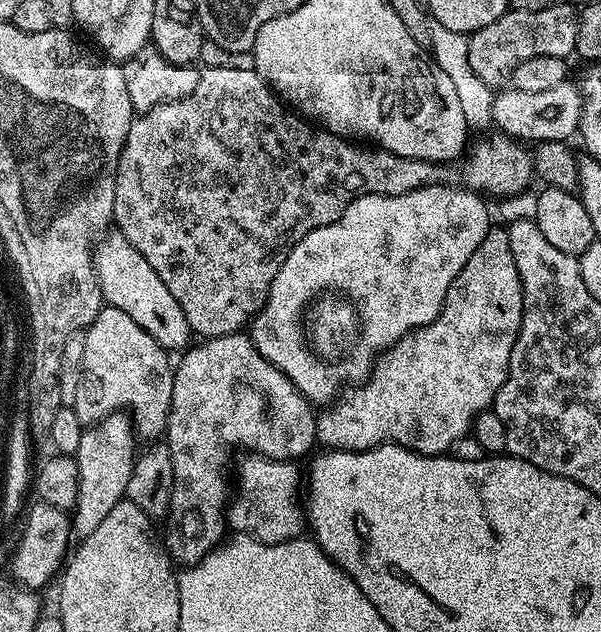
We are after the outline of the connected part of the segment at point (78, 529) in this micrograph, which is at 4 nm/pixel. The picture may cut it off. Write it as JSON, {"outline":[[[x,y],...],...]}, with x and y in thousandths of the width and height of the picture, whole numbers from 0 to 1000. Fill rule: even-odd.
{"outline":[[[205,652],[180,657],[166,669],[141,677],[123,722],[130,736],[131,777],[118,828],[120,842],[128,851],[156,843],[190,799],[208,788],[230,718],[226,701],[230,698],[218,661]]]}

